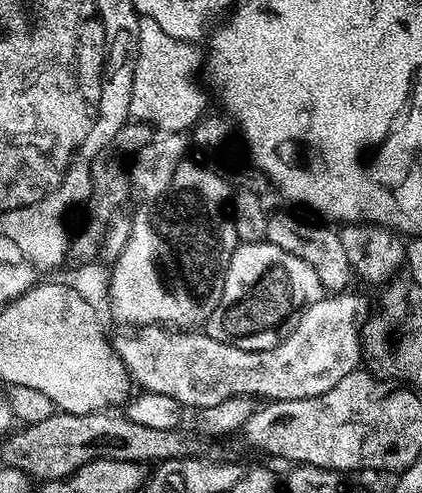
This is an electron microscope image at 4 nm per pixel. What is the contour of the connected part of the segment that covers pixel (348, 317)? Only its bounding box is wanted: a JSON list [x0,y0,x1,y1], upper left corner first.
[115,293,363,409]

